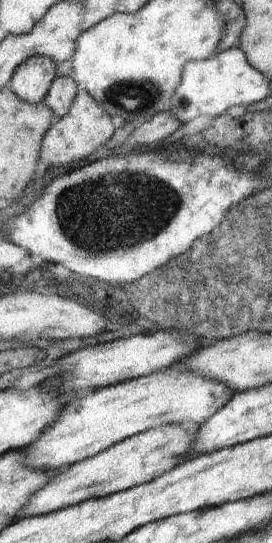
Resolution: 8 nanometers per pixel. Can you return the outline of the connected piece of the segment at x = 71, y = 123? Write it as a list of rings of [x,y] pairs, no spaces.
[[[79,91],[74,97],[69,111],[63,117],[55,117],[45,134],[40,151],[40,159],[50,167],[67,165],[68,169],[87,162],[87,157],[115,133],[115,125],[111,116],[104,112],[103,106],[96,104],[89,92]]]

